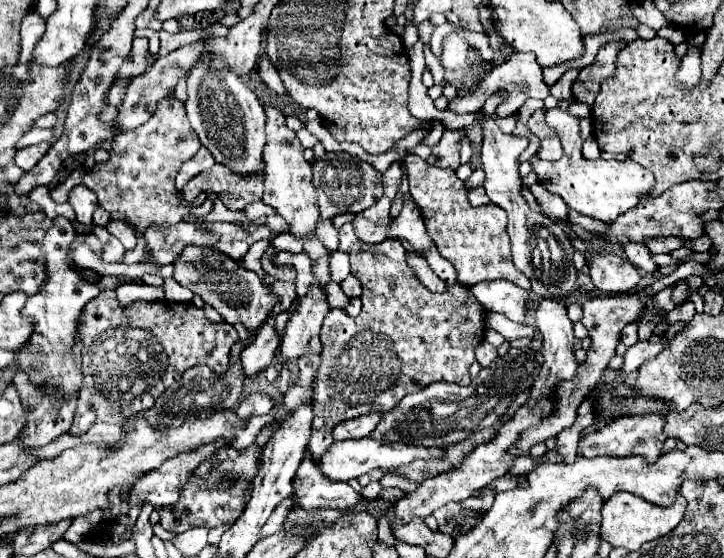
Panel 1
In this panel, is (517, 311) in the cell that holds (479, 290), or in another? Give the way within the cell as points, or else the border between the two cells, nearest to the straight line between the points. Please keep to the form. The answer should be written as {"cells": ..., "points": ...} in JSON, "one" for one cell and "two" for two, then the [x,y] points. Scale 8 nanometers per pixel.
{"cells":"one","points":[[498,301]]}

